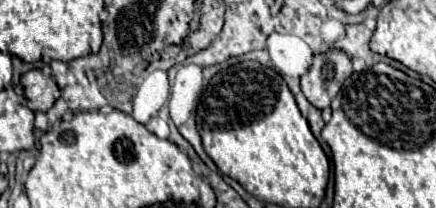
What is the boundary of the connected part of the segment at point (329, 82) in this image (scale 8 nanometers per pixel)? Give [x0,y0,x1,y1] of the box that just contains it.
[300,50,352,110]

